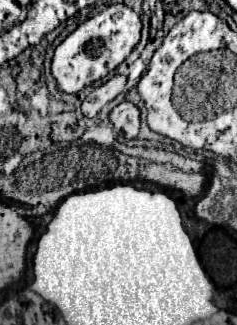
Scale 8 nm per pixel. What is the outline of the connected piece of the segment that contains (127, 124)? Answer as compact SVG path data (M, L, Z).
M121 102L117 104L111 114L109 114L109 122L113 124L113 128L123 134L127 140L135 138L139 132L139 110L135 104L131 102Z

